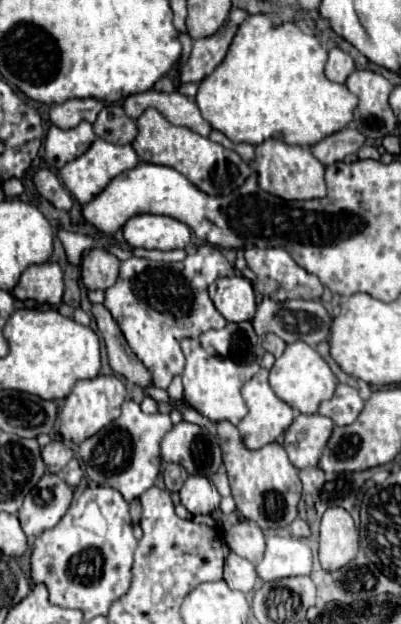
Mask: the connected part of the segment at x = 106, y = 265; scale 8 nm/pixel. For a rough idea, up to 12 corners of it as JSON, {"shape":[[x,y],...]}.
{"shape":[[105,248],[81,260],[81,280],[89,290],[117,282],[119,258]]}

